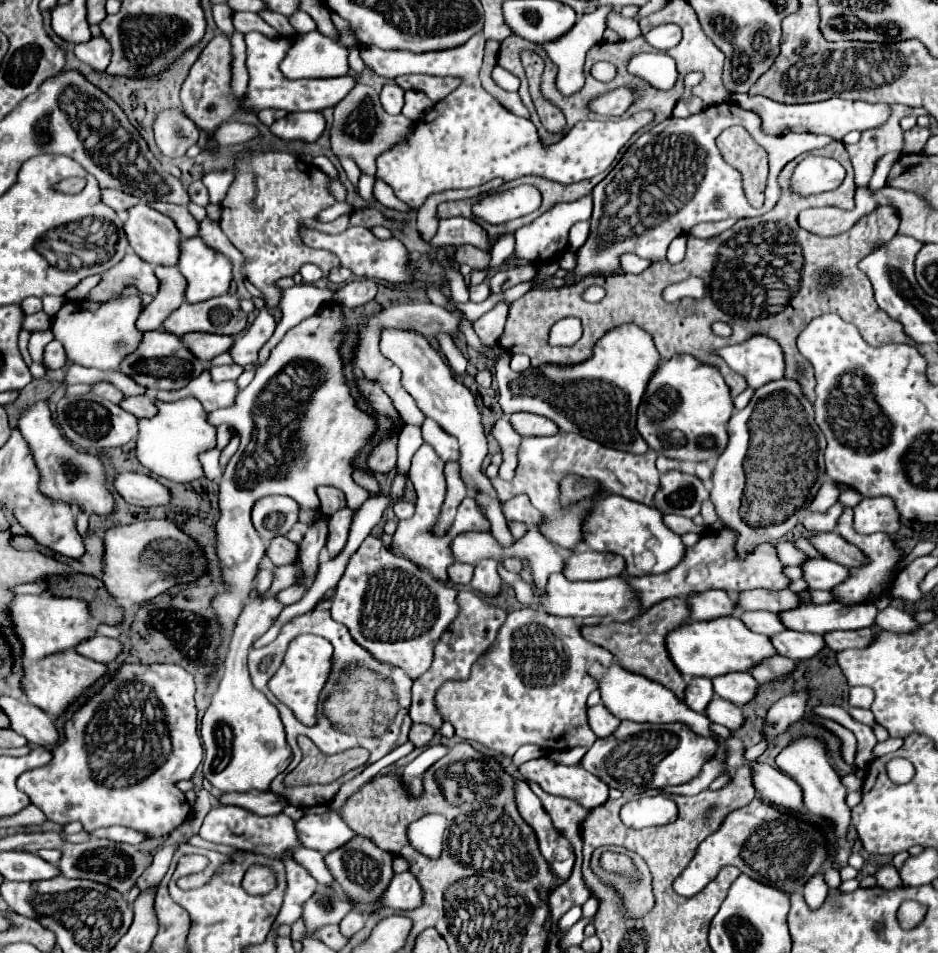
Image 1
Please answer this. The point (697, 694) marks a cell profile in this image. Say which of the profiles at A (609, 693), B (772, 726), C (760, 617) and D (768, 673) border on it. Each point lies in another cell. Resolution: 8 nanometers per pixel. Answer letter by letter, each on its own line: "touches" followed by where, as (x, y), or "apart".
A: touches (691, 709)
B: apart
C: apart
D: apart

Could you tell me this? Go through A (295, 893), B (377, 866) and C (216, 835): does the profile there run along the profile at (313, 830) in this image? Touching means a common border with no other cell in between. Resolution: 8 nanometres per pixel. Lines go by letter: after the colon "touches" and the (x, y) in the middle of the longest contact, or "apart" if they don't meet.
A: apart
B: touches (341, 845)
C: touches (301, 843)

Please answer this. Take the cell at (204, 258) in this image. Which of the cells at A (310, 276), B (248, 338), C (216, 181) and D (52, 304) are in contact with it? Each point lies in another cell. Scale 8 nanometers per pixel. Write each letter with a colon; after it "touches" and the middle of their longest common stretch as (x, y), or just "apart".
A: apart
B: apart
C: apart
D: apart

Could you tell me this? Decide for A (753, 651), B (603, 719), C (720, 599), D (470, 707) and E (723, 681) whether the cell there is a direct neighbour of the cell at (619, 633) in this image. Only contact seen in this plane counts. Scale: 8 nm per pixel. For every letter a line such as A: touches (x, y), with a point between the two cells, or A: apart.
A: touches (669, 655)
B: apart
C: touches (688, 607)
D: touches (596, 644)
E: apart

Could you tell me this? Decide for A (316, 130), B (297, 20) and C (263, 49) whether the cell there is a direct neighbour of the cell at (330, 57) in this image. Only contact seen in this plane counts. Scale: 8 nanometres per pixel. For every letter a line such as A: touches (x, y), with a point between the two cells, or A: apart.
A: apart
B: touches (307, 32)
C: touches (303, 77)

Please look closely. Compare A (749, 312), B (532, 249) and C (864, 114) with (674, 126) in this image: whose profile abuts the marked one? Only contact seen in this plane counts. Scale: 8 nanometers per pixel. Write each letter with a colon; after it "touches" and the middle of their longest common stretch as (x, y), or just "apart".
A: touches (600, 273)
B: touches (592, 206)
C: touches (777, 135)

